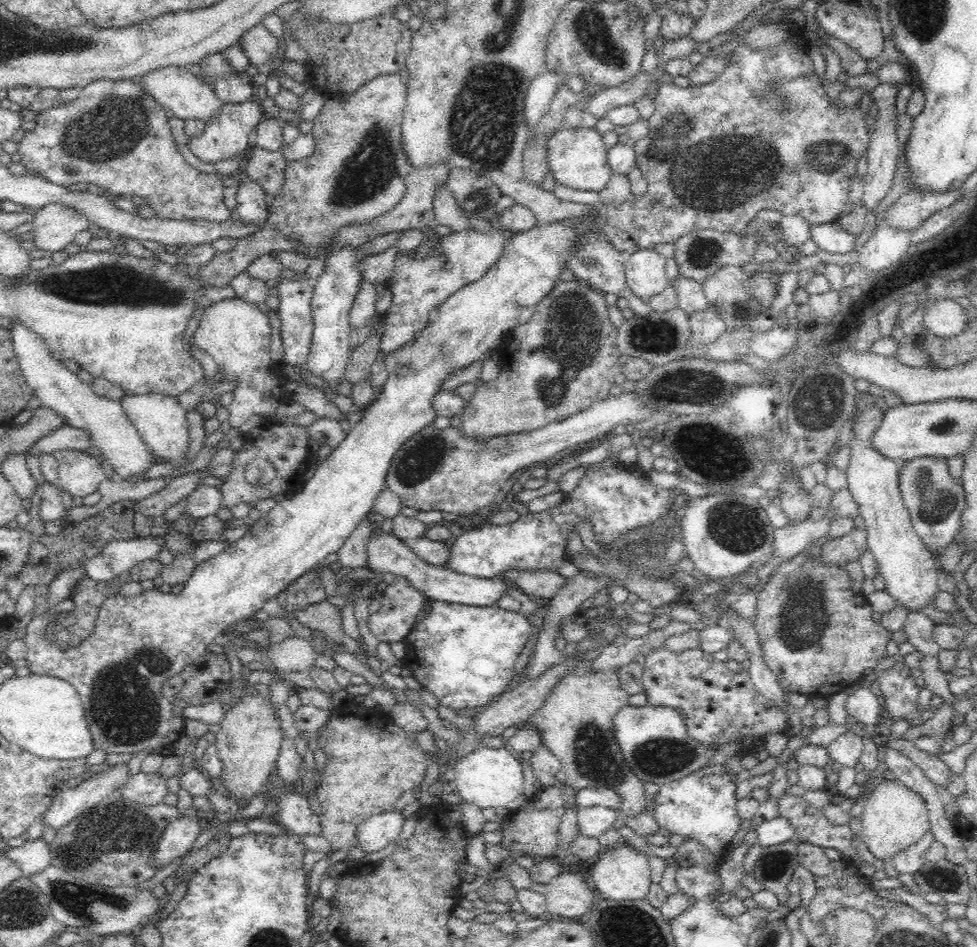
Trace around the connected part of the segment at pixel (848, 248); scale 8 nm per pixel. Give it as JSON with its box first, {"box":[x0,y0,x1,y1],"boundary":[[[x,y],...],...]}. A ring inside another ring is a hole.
{"box":[811,221,856,256],"boundary":[[[836,221],[811,226],[811,242],[830,254],[843,256],[852,252],[856,246],[856,239],[856,236],[843,230]]]}

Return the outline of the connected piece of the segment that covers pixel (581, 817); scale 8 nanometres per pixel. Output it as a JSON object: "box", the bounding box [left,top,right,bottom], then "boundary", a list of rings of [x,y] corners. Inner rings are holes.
{"box":[578,806,619,840],"boundary":[[[604,806],[580,808],[578,810],[579,834],[586,838],[599,840],[602,834],[606,834],[614,826],[619,824],[619,812]]]}

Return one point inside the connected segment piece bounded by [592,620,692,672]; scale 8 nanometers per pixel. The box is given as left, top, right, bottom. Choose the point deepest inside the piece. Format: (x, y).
(623, 650)

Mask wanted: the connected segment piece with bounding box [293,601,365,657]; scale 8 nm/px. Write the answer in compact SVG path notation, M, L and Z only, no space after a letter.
M328 601L309 604L306 608L295 610L293 615L299 620L302 626L315 632L319 636L324 636L328 641L334 641L343 648L343 650L362 657L365 653L361 653L361 645L358 641L349 637L341 625L340 609L336 605L328 603Z

